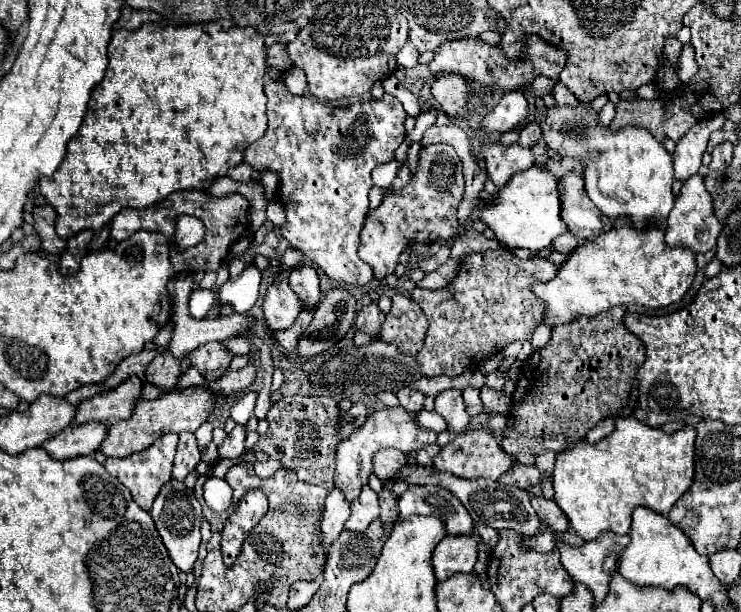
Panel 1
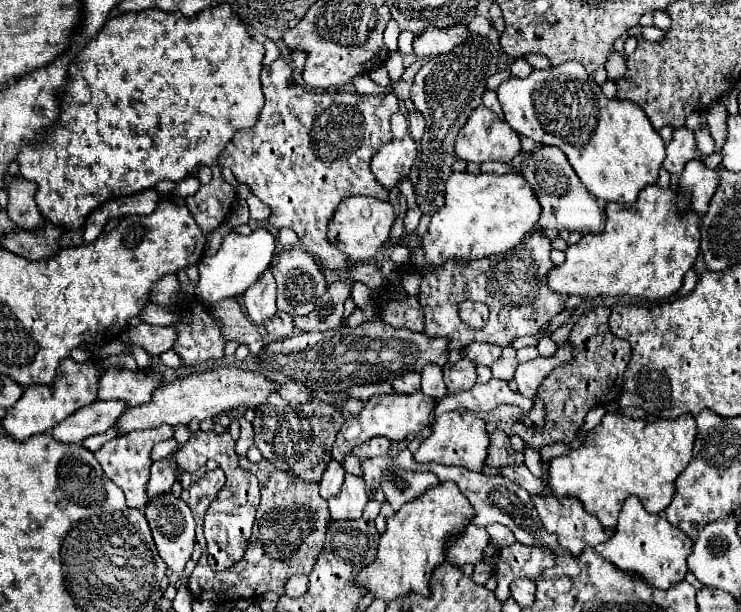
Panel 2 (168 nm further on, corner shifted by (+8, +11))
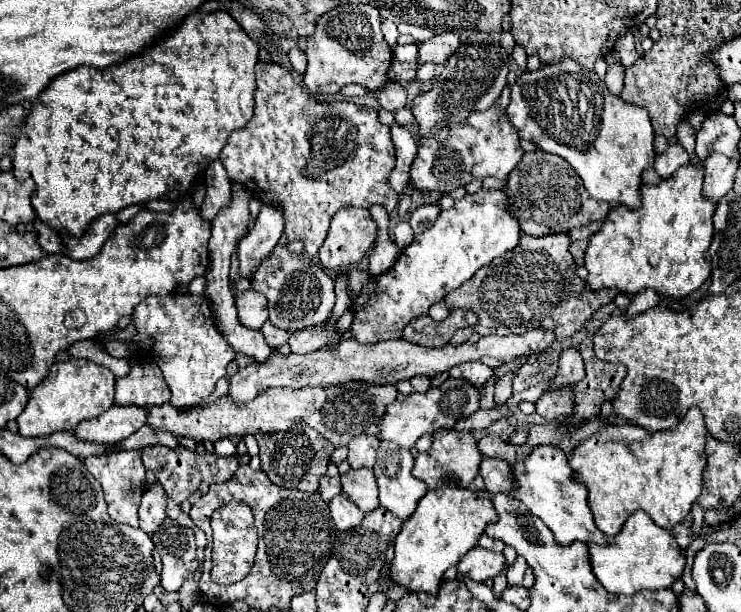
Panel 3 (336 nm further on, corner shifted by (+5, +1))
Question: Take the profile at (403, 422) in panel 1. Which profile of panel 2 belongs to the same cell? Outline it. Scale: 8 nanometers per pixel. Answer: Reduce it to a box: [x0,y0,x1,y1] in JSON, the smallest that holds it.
[332,392,436,462]

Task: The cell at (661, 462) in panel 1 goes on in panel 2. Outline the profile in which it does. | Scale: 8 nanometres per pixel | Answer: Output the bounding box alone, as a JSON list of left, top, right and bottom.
[550,412,696,528]

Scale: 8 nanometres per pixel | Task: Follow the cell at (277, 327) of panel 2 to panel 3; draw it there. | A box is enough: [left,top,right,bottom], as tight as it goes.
[261,322,289,348]

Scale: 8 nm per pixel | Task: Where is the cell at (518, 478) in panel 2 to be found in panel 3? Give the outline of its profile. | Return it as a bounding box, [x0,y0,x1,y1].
[481,458,515,494]

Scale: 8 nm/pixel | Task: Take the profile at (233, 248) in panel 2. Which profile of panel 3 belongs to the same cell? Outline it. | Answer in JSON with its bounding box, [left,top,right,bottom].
[239,206,283,278]

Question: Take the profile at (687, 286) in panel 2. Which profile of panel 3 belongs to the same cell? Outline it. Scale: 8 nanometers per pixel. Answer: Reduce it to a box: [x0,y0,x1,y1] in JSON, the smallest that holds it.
[627,290,663,316]

